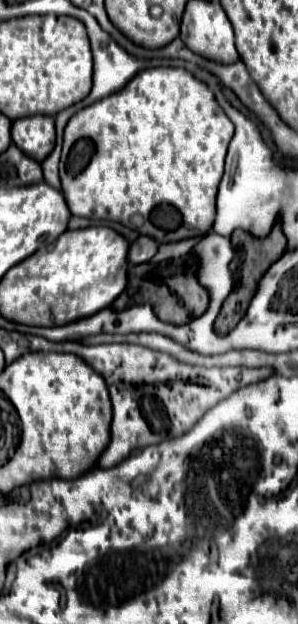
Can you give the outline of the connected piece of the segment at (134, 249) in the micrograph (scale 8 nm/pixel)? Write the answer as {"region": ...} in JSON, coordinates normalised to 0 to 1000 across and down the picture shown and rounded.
{"region":[[[463,378],[430,397],[430,420],[436,423],[483,423],[523,407],[530,391],[503,385],[503,378]]]}

